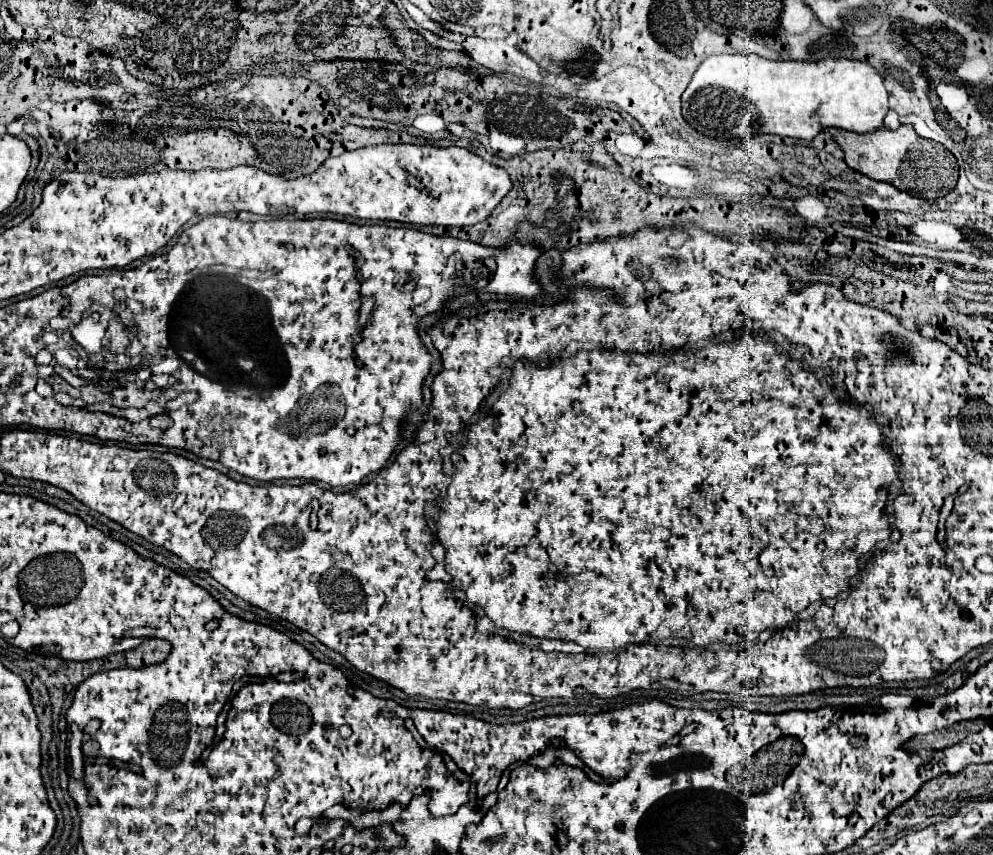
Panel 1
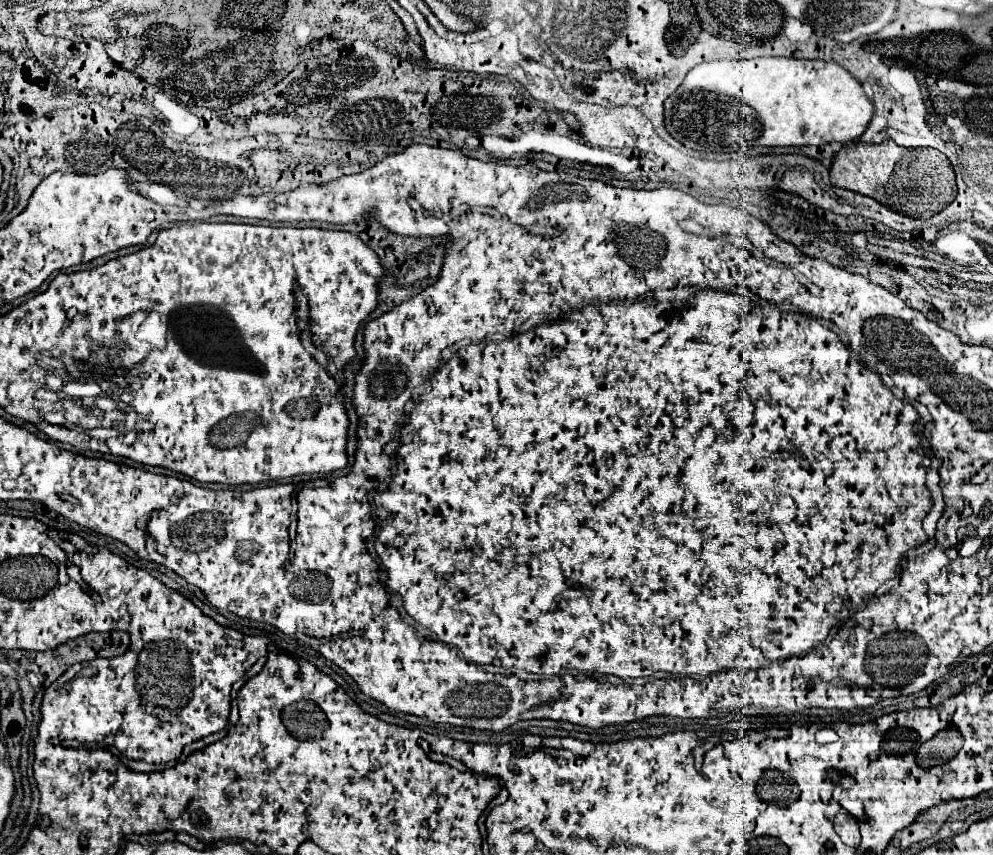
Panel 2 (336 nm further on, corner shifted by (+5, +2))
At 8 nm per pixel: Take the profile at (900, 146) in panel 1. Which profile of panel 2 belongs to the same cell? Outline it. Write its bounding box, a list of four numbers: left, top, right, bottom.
[829,140,957,218]

